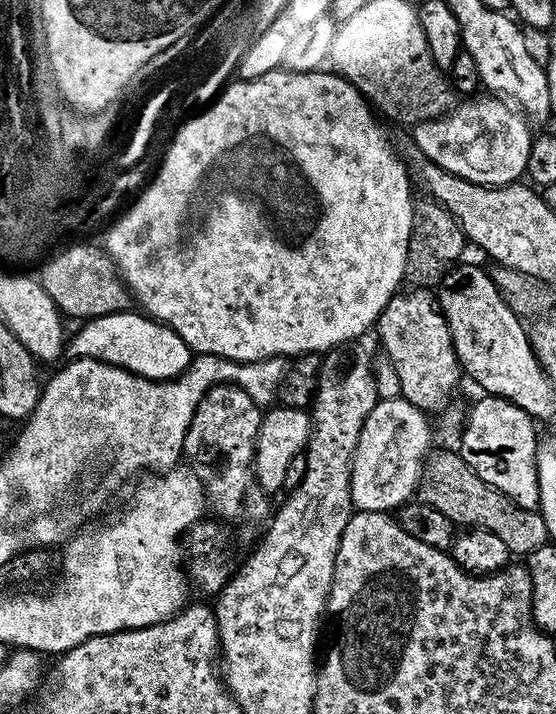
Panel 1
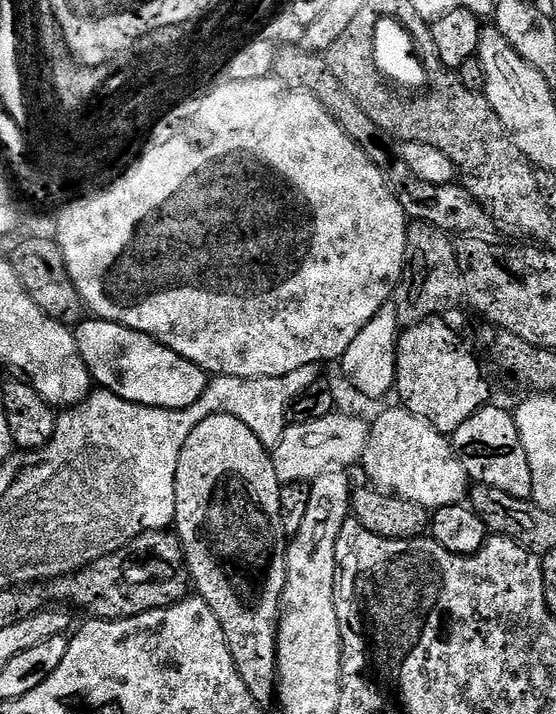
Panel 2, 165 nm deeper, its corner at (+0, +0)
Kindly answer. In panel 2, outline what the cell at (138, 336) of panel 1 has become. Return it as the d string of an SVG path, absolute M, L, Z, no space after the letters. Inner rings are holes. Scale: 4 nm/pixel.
M84 318L75 325L74 335L78 354L82 358L82 362L86 362L88 373L92 375L93 381L101 389L105 386L112 386L114 395L126 402L134 402L151 408L185 408L194 406L194 402L198 402L198 398L202 398L208 385L209 373L202 371L194 362L182 358L162 342L158 342L152 336L142 334L138 330L130 330L126 326L115 324L109 320Z

